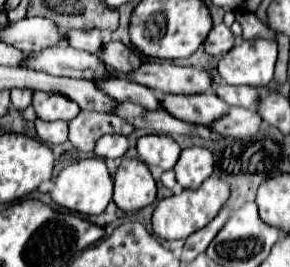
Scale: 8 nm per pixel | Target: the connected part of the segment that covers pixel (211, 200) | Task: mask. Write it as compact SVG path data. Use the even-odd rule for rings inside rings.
M209 177L207 183L203 183L199 189L185 189L179 195L161 199L153 211L153 233L163 241L187 239L191 233L203 229L209 221L213 221L227 199L229 199L229 185L217 177Z

